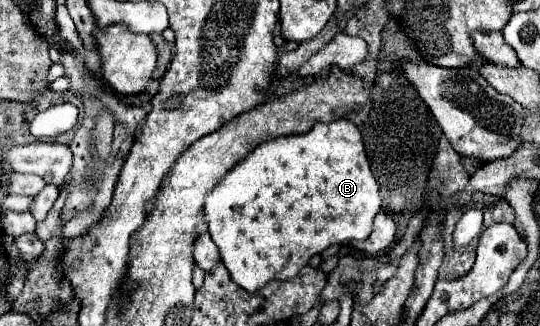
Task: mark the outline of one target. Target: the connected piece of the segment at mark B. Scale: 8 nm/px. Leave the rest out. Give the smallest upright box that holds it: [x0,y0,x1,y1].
[204,119,382,293]

